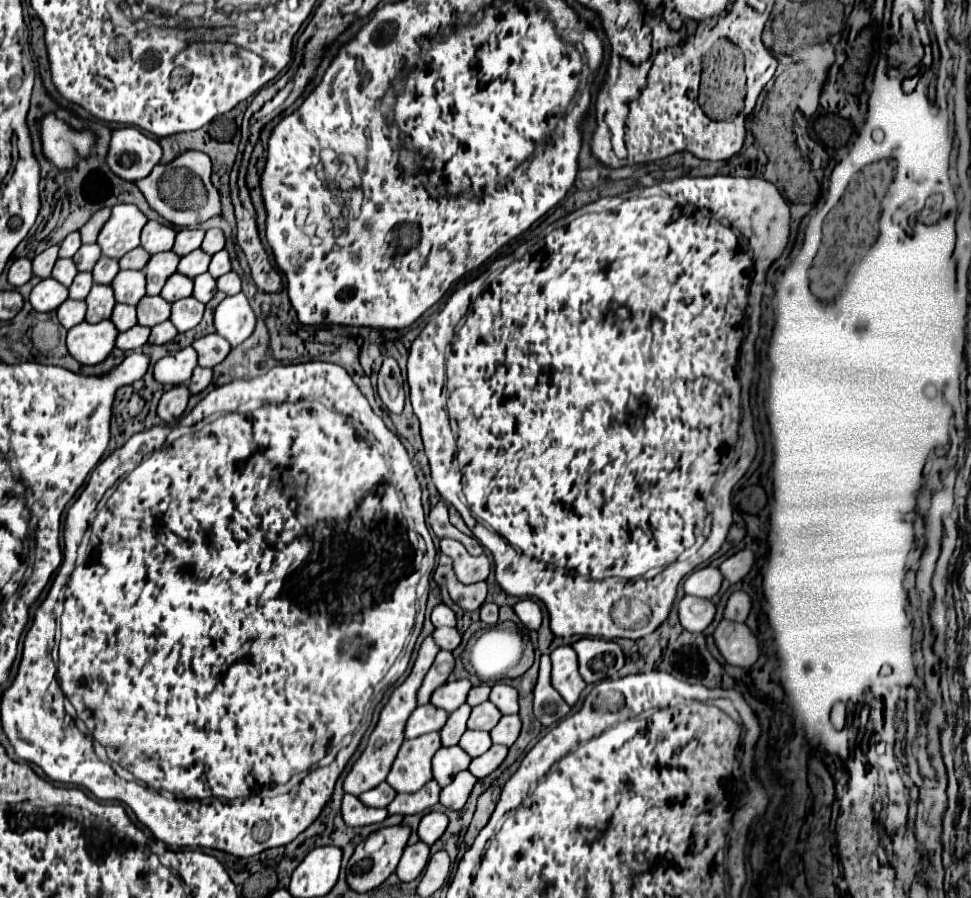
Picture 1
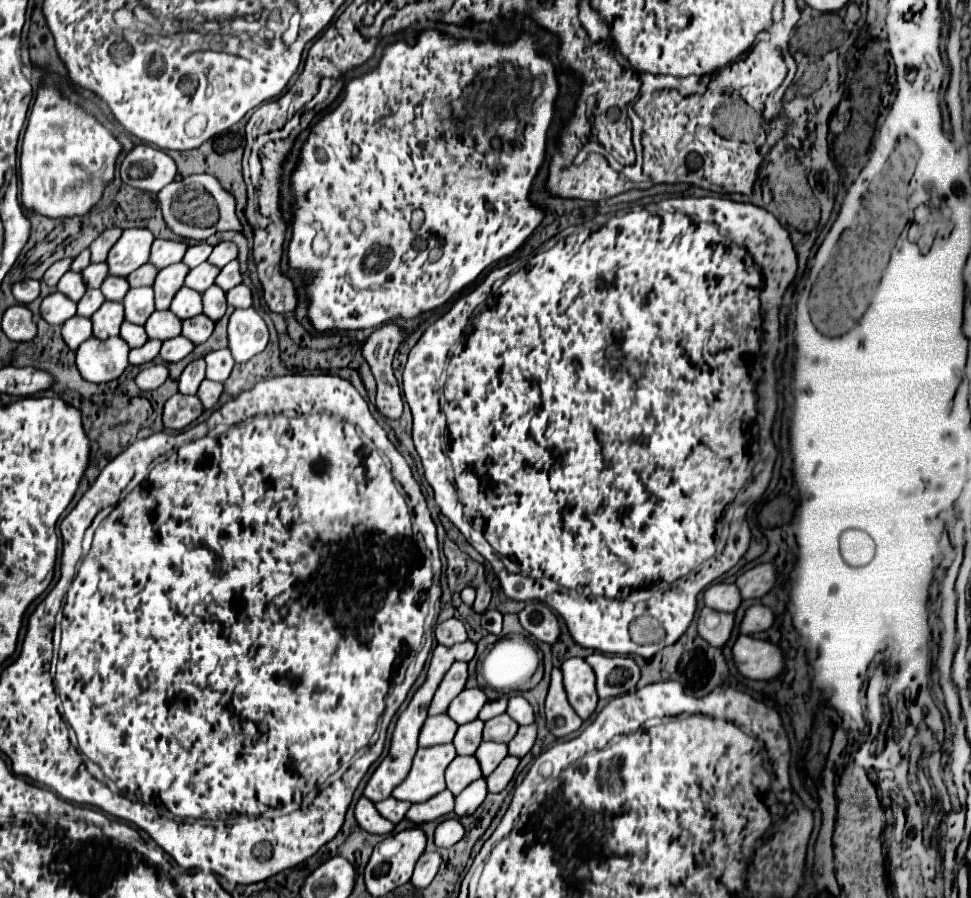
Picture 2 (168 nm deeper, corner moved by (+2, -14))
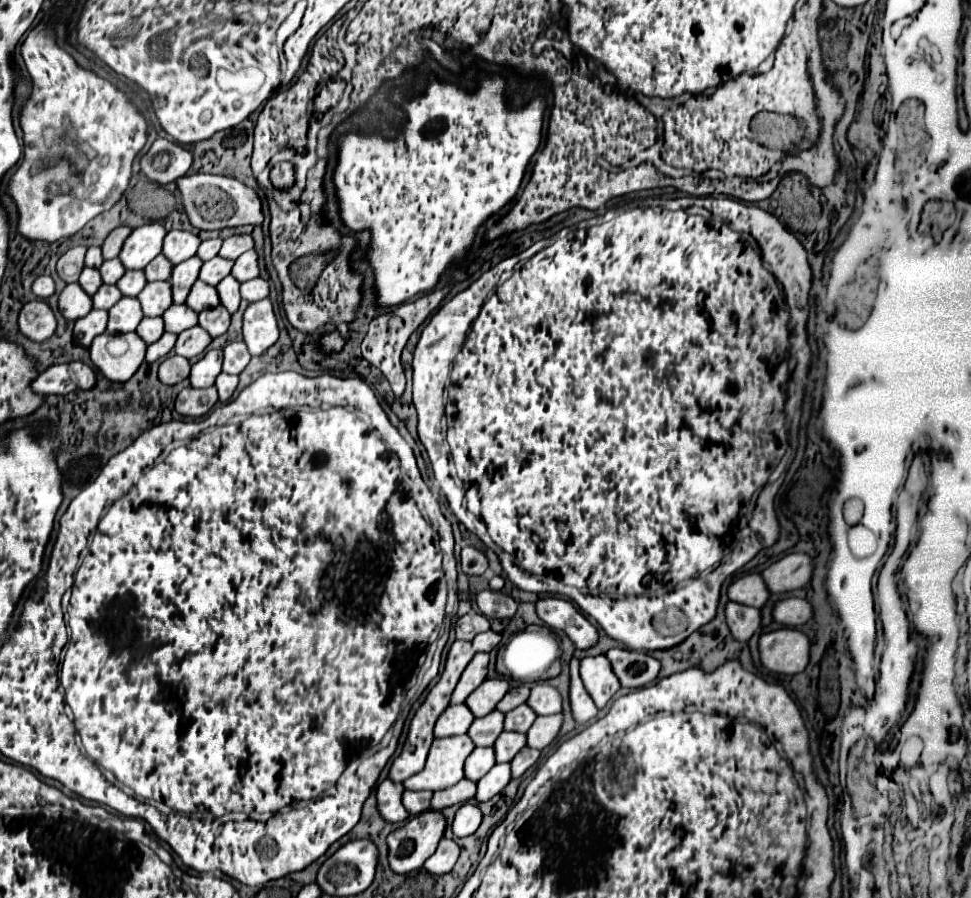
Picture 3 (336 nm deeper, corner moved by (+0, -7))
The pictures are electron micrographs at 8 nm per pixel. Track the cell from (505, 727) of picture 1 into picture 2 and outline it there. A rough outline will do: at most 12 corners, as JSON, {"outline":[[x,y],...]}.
{"outline":[[537,724],[521,726],[509,742],[511,756],[525,756],[537,740]]}

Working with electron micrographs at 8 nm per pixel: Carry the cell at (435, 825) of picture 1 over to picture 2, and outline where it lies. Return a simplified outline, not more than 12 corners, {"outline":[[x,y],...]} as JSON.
{"outline":[[457,818],[443,820],[435,830],[437,848],[451,848],[465,836]]}

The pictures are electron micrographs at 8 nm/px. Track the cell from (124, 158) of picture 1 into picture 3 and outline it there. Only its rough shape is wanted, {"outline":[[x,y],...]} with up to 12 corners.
{"outline":[[155,139],[139,159],[161,185],[183,177],[193,163],[187,149]]}

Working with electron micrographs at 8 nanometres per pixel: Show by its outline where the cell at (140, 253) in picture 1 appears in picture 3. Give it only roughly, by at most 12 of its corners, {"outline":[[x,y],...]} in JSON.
{"outline":[[157,255],[143,271],[147,281],[167,281],[173,263]]}

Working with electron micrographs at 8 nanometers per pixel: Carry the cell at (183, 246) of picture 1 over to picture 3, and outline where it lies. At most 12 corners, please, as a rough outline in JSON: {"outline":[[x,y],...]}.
{"outline":[[221,239],[203,241],[197,249],[201,261],[219,253]]}

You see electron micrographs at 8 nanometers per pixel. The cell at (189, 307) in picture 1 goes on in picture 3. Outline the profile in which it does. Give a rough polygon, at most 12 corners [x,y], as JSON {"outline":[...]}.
{"outline":[[225,307],[199,313],[199,327],[211,337],[227,331],[231,315]]}

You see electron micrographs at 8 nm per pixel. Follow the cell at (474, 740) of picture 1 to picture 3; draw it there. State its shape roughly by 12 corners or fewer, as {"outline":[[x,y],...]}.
{"outline":[[507,733],[493,745],[497,763],[511,761],[523,747],[523,733]]}

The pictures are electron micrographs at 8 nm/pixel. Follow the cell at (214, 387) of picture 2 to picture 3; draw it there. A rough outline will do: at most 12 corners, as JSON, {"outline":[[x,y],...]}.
{"outline":[[219,373],[215,387],[219,391],[219,401],[233,395],[239,377]]}

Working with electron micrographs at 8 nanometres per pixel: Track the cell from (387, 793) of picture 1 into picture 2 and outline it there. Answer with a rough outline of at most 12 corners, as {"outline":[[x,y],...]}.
{"outline":[[385,798],[375,806],[393,824],[411,808],[409,802]]}

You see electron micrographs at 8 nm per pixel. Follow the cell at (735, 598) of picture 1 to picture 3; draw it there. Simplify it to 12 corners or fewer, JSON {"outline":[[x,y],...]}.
{"outline":[[781,599],[773,605],[773,621],[787,627],[811,619],[805,599]]}

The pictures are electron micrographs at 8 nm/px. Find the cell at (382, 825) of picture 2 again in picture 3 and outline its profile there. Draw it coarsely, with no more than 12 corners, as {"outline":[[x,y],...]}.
{"outline":[[377,783],[377,811],[387,823],[409,817],[401,783]]}

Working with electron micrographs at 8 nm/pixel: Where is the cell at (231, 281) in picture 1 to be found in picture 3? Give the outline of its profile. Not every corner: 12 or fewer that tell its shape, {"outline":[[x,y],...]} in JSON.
{"outline":[[263,279],[241,283],[241,299],[249,303],[265,299],[269,285]]}

